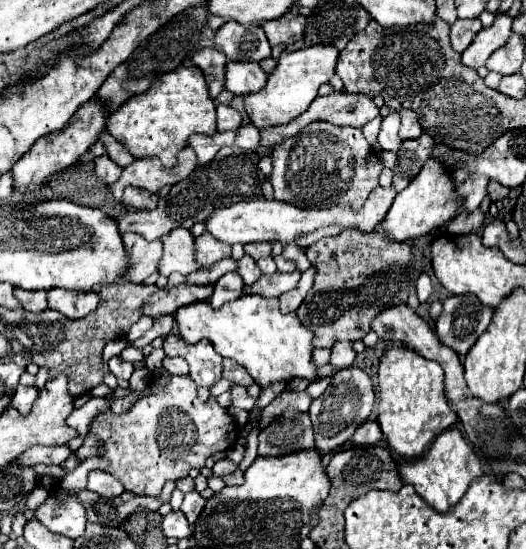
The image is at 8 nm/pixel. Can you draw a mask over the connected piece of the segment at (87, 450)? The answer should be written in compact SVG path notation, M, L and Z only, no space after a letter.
M85 437L85 443L75 451L75 455L77 455L77 459L87 459L87 457L93 457L95 455L95 451L99 451L99 445L91 439L91 437Z

